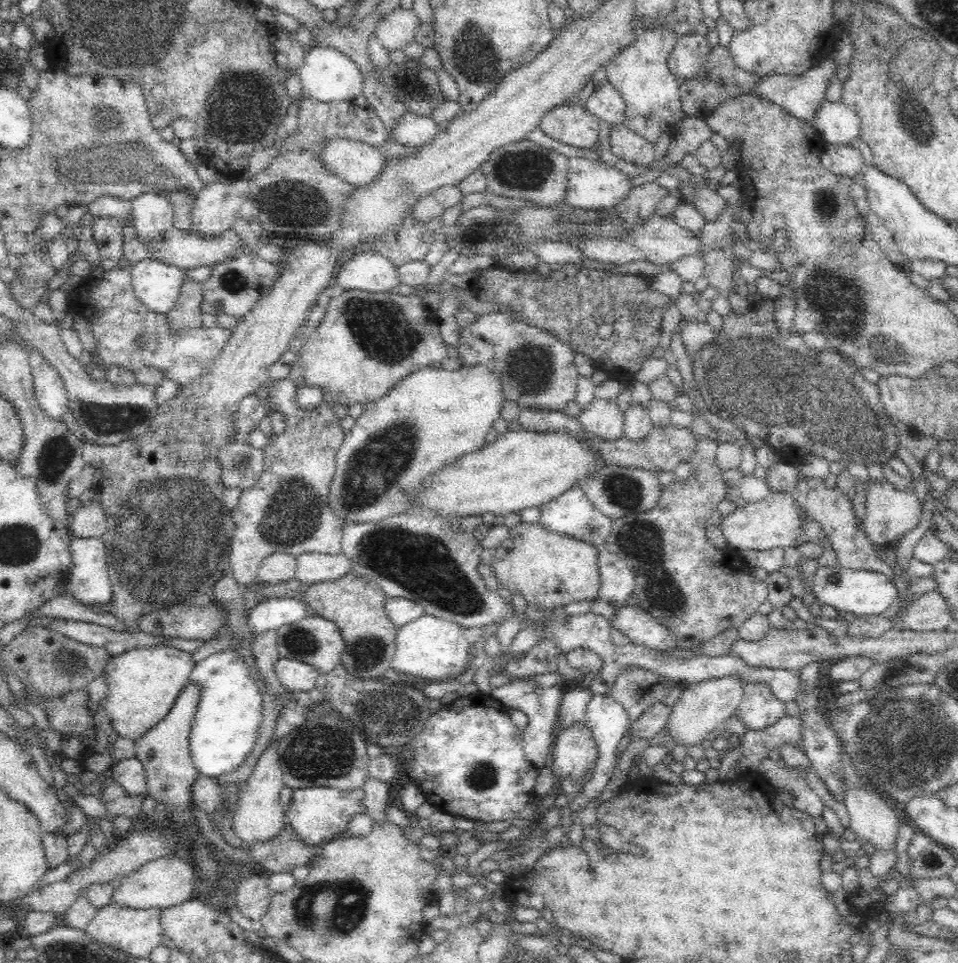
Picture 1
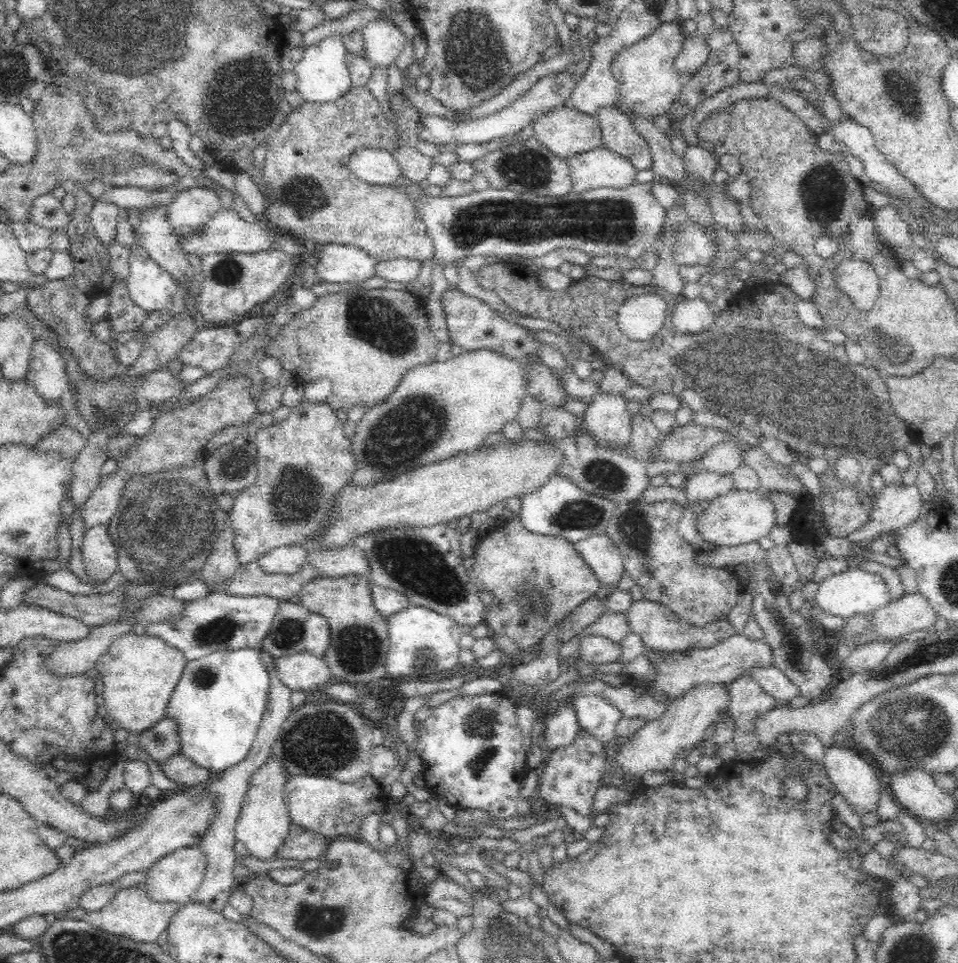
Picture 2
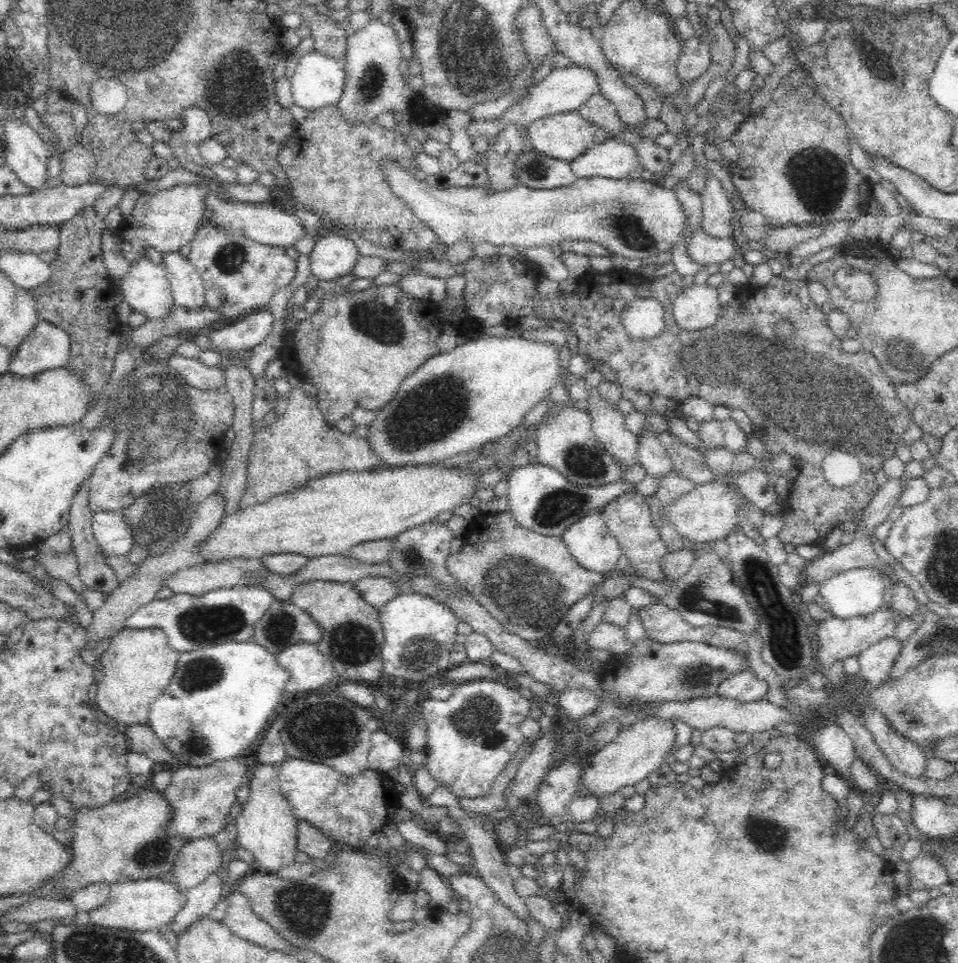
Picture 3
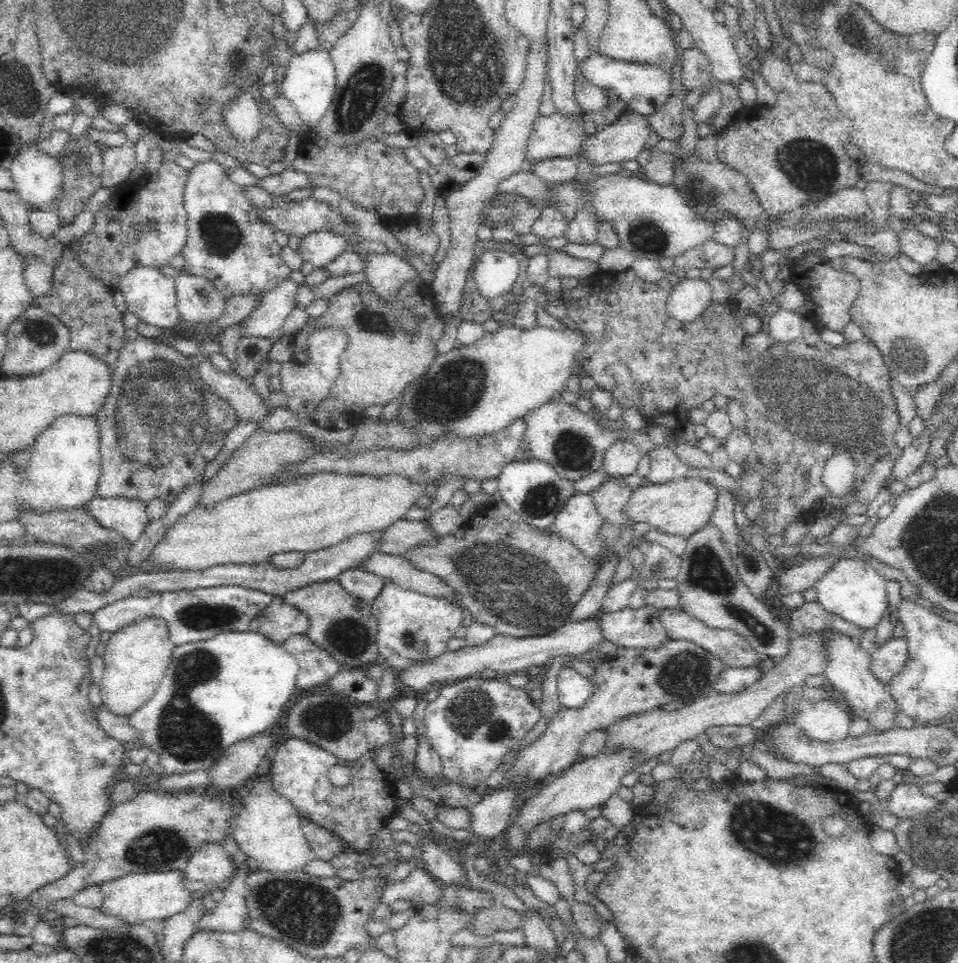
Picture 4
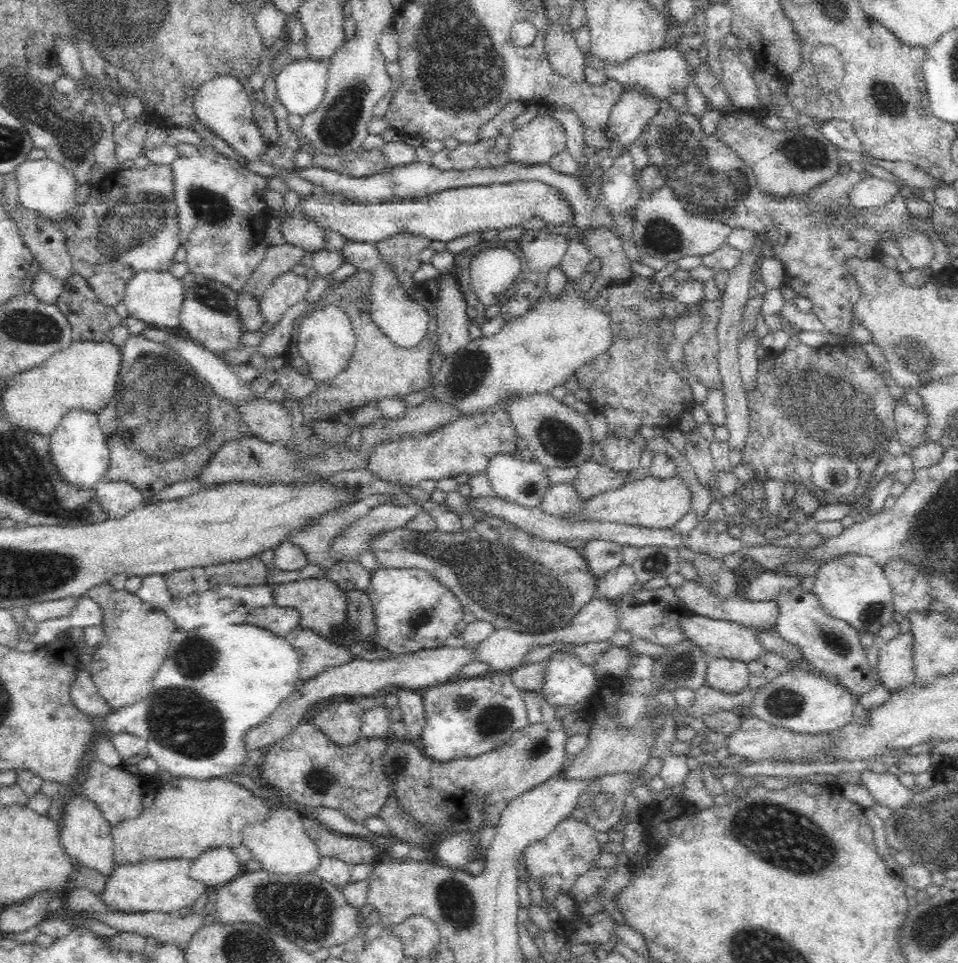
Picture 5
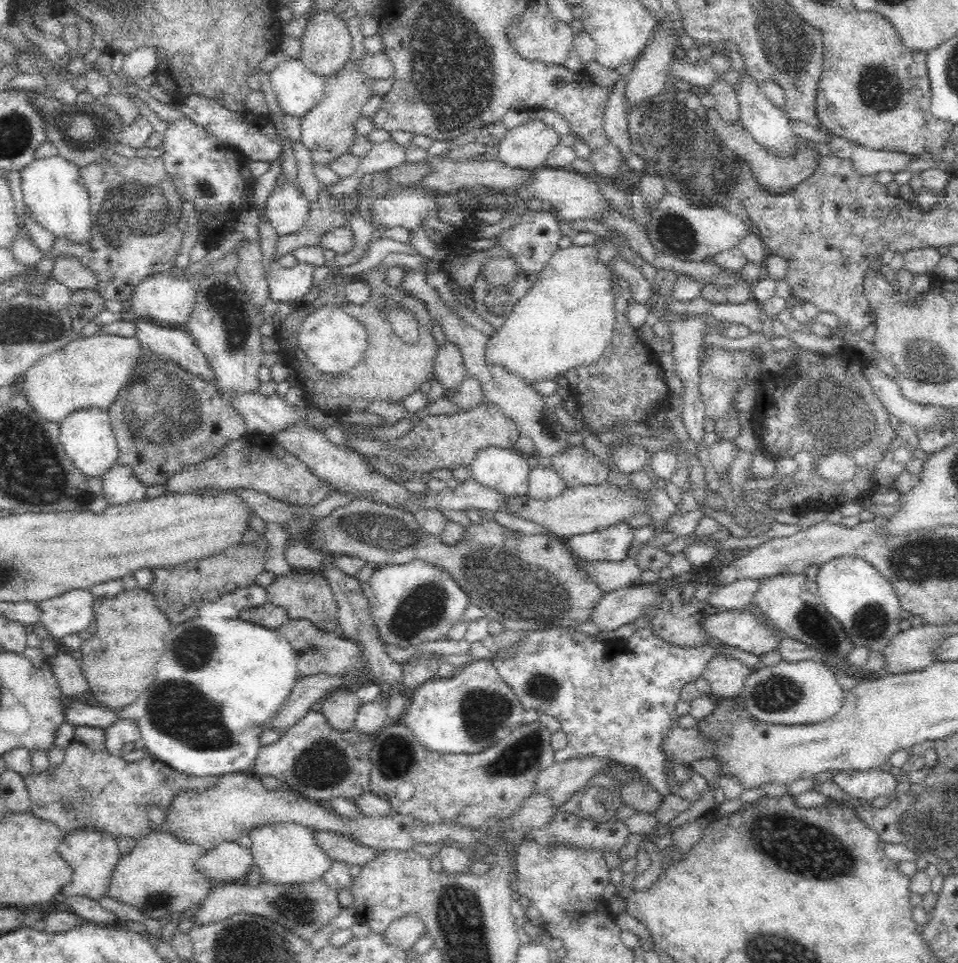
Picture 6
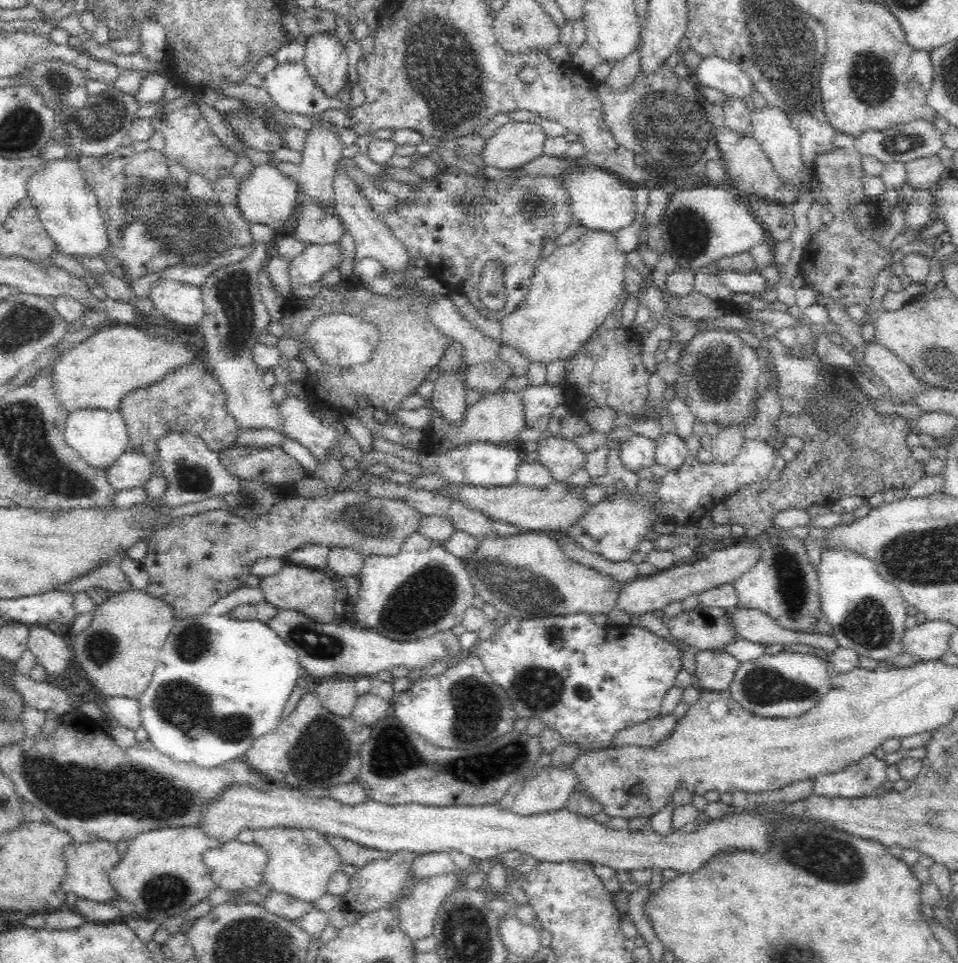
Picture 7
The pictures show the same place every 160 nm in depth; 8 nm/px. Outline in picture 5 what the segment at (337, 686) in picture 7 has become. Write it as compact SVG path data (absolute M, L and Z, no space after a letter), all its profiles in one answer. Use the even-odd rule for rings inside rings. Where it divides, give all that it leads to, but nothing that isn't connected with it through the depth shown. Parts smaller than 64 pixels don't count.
M348 698L322 708L314 716L314 723L330 740L340 745L349 745L361 737L361 718L364 712L356 698Z

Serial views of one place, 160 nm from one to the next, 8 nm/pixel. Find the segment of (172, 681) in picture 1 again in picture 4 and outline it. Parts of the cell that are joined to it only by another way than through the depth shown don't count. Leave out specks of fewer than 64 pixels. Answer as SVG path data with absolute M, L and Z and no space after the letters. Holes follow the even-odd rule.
M140 617L116 629L111 633L101 656L104 672L98 687L102 703L117 715L128 716L136 712L151 700L175 647L170 639L168 624L162 617Z

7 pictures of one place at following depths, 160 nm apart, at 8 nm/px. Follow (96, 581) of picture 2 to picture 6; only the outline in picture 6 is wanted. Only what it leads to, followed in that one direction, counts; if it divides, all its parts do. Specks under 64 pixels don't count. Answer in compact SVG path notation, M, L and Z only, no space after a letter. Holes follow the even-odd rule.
M114 464L101 476L103 493L110 506L122 506L147 499L147 487L126 464Z

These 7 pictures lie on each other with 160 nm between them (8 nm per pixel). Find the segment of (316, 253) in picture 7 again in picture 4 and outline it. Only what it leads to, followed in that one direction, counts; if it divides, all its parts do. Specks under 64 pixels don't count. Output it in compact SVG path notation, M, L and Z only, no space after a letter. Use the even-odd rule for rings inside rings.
M291 277L282 279L264 295L242 323L242 336L273 339L282 329L288 314L296 308L298 284Z

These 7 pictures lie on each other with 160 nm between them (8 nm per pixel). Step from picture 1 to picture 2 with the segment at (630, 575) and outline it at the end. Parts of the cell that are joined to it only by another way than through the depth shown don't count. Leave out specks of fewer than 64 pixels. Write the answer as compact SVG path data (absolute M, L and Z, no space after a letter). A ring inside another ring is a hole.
M592 533L573 543L575 551L602 585L618 585L625 572L622 554L606 533Z

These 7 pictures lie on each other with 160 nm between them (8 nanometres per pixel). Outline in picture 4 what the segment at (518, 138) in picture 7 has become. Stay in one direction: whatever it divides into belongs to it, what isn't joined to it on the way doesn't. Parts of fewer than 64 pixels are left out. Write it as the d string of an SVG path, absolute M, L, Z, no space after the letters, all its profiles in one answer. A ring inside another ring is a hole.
M558 111L554 114L534 119L525 150L527 166L564 157L573 157L582 142L586 140L583 120L574 120L562 116Z

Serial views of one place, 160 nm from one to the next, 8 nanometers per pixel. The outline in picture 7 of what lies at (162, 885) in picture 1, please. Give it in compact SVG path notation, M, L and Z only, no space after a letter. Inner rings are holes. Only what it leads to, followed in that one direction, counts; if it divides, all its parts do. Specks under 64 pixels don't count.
M237 838L227 840L218 848L211 848L203 855L204 864L208 867L211 879L219 890L224 890L230 896L228 905L239 905L244 901L244 896L256 892L264 878L264 868L268 864L268 853L257 844L240 842Z

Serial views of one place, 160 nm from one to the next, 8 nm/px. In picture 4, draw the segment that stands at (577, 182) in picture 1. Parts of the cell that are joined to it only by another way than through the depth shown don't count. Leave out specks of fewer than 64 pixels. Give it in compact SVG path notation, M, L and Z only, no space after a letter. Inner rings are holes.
M634 109L623 110L614 122L584 140L586 157L594 166L634 160L645 149L648 136L649 115Z

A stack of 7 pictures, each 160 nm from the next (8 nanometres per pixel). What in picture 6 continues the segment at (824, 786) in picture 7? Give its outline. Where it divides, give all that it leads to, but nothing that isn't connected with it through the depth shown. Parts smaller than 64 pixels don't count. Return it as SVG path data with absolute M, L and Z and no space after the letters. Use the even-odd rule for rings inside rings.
M881 766L860 771L835 771L832 782L848 796L860 801L872 801L880 796L896 798L899 781L896 772L886 772Z

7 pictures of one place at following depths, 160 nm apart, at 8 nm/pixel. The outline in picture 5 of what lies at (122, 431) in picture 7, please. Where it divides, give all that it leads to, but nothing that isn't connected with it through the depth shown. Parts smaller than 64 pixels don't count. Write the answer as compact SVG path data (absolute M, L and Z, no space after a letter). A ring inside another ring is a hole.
M77 409L66 414L51 435L51 452L56 469L67 482L87 490L95 489L98 482L105 478L110 465L109 444L98 413Z

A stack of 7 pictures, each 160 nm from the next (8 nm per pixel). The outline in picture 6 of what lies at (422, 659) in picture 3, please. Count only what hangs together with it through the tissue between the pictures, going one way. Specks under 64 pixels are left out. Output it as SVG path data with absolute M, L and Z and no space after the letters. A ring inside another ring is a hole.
M421 558L406 564L375 567L370 579L361 584L361 591L382 642L398 648L447 639L448 632L456 622L462 621L462 614L470 604L468 593L450 572Z

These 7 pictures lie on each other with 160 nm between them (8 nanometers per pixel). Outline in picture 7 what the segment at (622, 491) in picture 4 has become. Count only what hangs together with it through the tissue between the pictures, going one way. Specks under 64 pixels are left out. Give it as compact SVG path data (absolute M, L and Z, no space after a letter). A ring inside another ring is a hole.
M561 436L541 437L535 460L548 468L554 481L567 482L579 469L584 469L584 454L574 441Z

